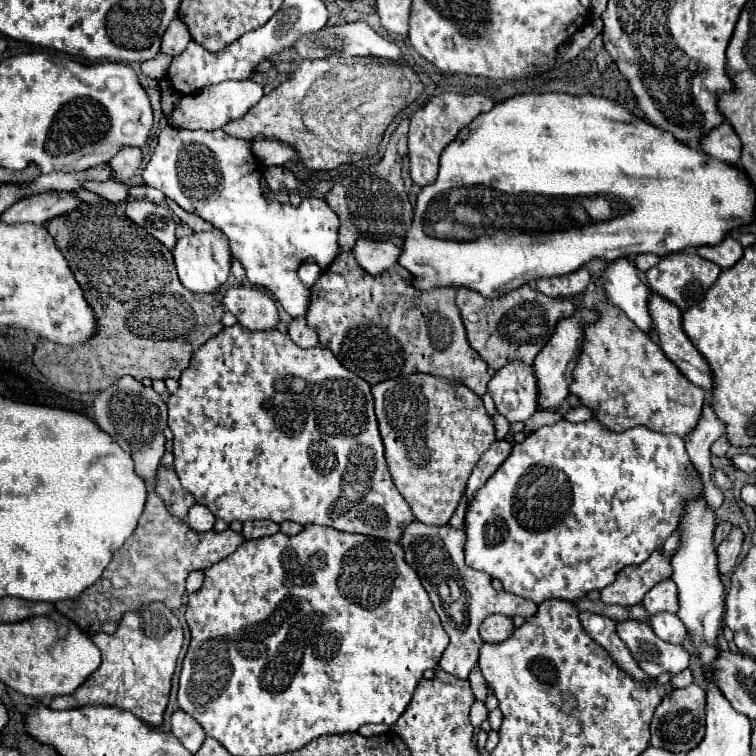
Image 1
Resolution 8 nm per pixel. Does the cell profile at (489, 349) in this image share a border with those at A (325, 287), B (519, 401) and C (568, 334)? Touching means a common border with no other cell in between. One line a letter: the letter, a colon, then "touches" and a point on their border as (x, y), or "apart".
A: touches (465, 331)
B: touches (513, 361)
C: touches (552, 335)

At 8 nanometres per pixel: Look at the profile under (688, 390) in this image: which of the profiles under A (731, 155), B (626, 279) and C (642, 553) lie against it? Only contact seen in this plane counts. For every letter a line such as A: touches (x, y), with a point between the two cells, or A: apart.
A: apart
B: touches (617, 308)
C: touches (634, 427)

